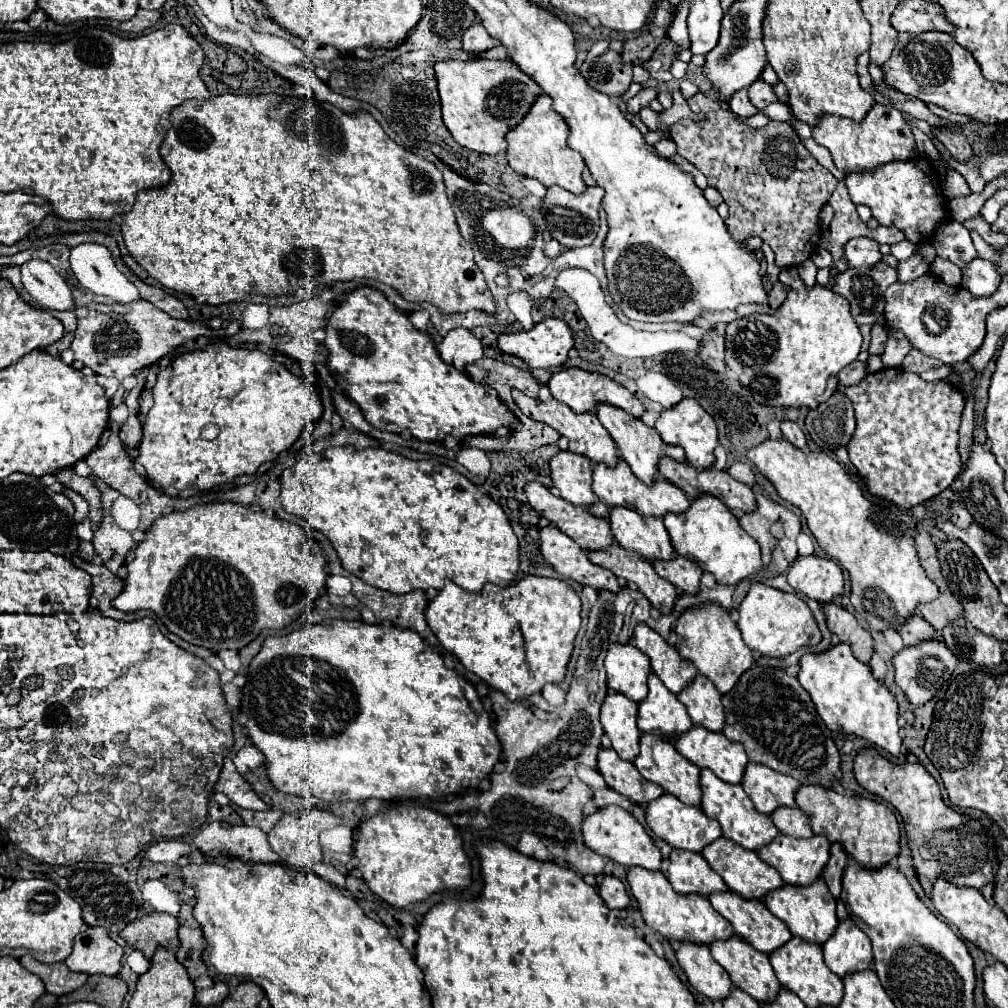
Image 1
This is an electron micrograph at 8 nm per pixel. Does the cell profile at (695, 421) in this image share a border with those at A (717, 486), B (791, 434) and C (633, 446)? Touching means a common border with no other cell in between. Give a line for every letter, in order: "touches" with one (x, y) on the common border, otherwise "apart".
A: touches (695, 467)
B: apart
C: touches (670, 443)

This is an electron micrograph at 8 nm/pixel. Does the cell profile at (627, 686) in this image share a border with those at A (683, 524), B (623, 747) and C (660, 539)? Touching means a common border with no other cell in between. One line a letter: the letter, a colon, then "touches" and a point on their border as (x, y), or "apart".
A: apart
B: touches (625, 695)
C: apart

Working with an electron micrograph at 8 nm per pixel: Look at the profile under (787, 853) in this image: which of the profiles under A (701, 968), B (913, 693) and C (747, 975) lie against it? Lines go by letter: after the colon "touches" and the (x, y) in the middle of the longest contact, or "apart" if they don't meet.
A: apart
B: apart
C: apart

